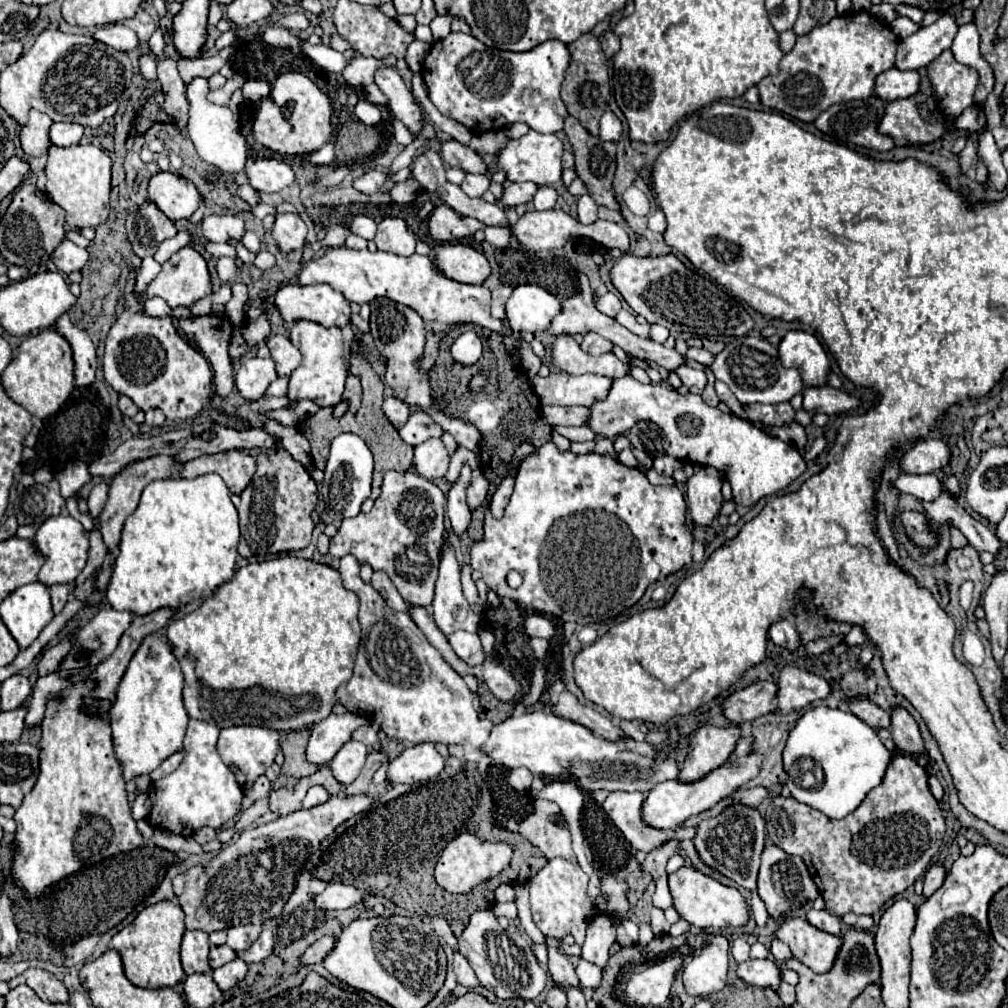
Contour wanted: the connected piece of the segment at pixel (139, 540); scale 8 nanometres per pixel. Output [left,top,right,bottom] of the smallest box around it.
[107,474,239,616]

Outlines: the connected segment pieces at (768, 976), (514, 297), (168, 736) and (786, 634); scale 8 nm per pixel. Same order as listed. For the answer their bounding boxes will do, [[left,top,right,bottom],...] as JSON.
[[737,960,781,990],[507,286,561,332],[109,634,187,782],[769,620,799,650]]

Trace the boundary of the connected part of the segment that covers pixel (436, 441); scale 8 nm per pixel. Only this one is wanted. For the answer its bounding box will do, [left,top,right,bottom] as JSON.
[413,438,449,480]

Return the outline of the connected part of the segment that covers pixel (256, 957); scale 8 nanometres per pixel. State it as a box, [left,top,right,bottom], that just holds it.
[241,930,275,964]

